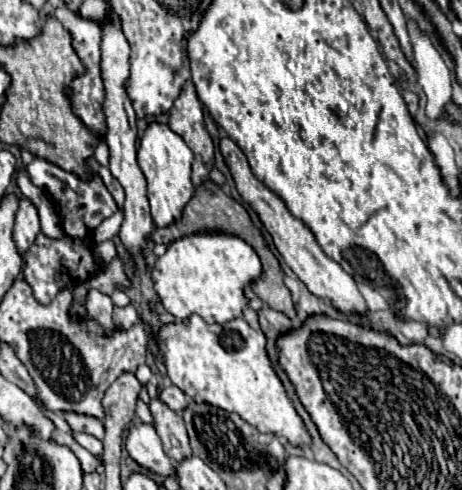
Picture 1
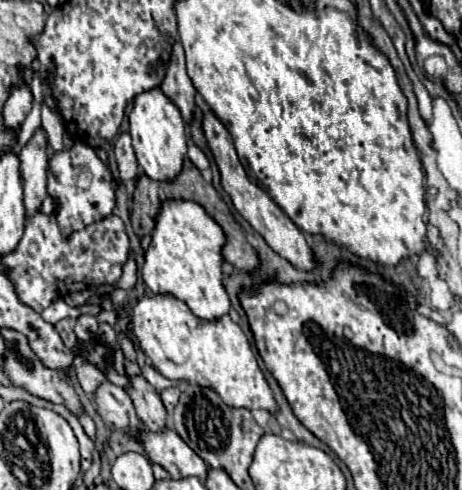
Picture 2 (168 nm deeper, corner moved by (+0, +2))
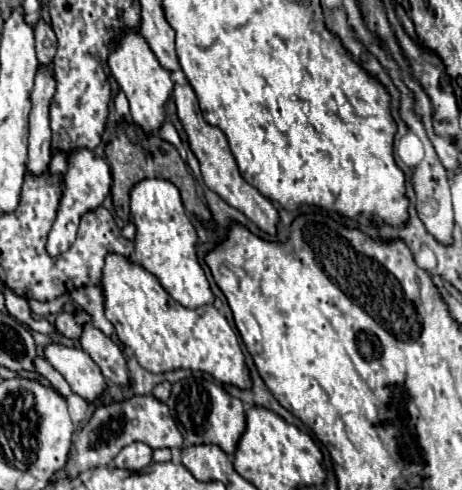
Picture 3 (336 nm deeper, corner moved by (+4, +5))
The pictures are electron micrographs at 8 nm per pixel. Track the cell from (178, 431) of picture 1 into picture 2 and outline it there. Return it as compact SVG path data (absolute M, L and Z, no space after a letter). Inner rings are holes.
M128 376L128 394L134 402L138 418L150 428L160 430L166 426L166 408L158 396L158 392L146 382L144 376Z

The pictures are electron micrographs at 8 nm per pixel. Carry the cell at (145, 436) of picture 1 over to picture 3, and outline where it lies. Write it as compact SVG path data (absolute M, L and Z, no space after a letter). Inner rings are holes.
M52 343L44 349L44 353L50 365L64 375L76 395L80 395L88 403L104 395L106 379L86 351Z

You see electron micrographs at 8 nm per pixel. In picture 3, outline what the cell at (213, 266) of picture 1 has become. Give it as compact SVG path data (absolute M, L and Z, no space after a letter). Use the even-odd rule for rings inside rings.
M144 179L130 191L130 211L136 225L134 257L132 261L152 273L160 285L186 309L198 309L214 303L214 293L206 279L202 265L198 263L196 229L186 215L176 185L164 179Z

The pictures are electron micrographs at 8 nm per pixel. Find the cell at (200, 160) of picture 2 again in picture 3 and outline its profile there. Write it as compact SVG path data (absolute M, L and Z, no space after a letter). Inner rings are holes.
M166 121L166 123L164 123L164 125L159 130L159 135L162 139L171 143L176 148L180 149L183 147L182 141L177 130L170 122Z

